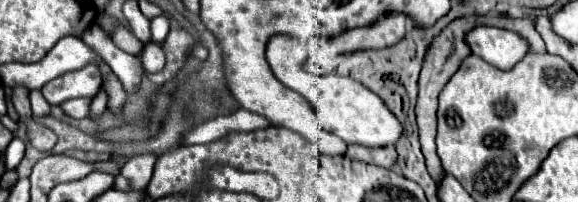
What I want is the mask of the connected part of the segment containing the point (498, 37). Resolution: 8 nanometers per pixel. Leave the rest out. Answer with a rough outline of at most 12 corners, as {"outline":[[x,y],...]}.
{"outline":[[479,26],[467,34],[471,52],[499,70],[527,54],[509,30]]}

